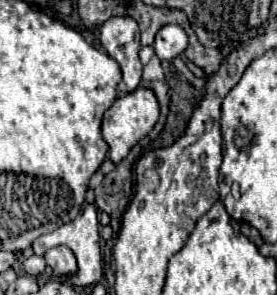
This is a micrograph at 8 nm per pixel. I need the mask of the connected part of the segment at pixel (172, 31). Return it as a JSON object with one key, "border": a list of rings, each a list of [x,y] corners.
{"border":[[[166,25],[156,33],[154,49],[156,49],[158,59],[162,59],[162,61],[164,59],[172,61],[180,53],[184,53],[186,47],[188,47],[188,35],[184,33],[184,29],[180,25]]]}

